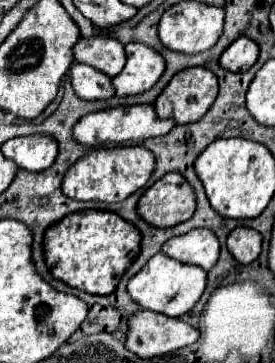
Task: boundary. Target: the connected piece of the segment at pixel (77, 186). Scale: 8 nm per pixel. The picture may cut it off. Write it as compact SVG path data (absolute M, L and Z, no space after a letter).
M116 146L104 150L90 150L78 162L74 162L62 180L62 192L76 200L100 200L122 202L136 190L140 190L154 172L154 156L144 146Z

